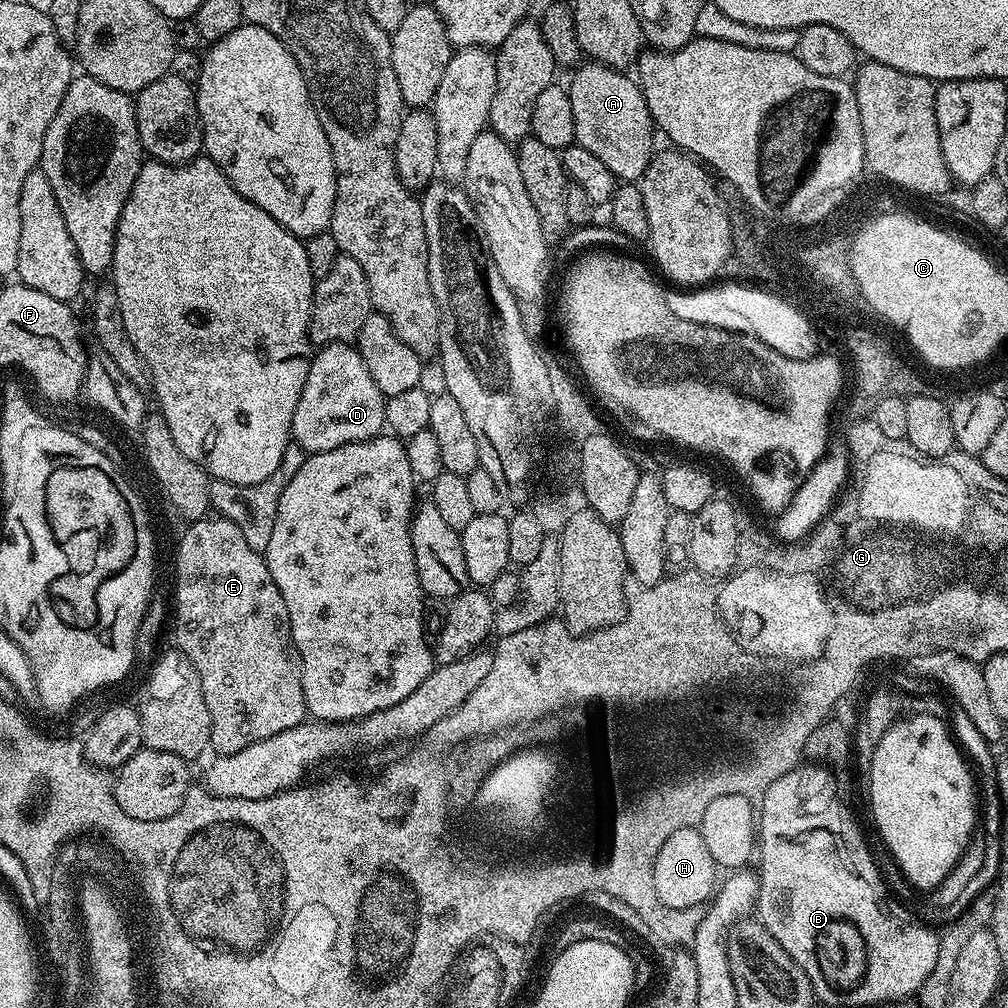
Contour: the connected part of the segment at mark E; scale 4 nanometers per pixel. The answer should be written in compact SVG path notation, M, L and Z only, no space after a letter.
M223 518L212 519L195 520L175 548L176 608L174 604L174 614L176 610L176 640L180 643L177 644L179 651L185 652L194 662L202 682L202 694L206 698L206 706L210 710L210 722L212 723L212 729L210 730L211 747L213 749L217 748L215 751L223 754L237 752L254 742L270 738L282 730L296 728L298 725L305 723L309 711L304 701L304 665L292 637L292 627L286 610L286 602L282 598L274 578L270 578L268 563L265 562L261 553L252 549L250 542L246 542L246 538L242 538L242 530L238 530L238 526L234 526L234 522Z

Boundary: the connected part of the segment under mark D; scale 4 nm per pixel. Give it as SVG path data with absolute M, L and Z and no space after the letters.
M351 343L326 344L313 355L312 365L306 374L306 386L302 386L302 398L292 419L292 440L303 446L305 453L334 450L343 444L353 444L359 440L372 440L385 431L384 405L385 396L374 386L366 362L362 362L359 351Z

